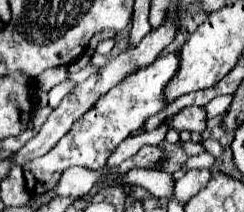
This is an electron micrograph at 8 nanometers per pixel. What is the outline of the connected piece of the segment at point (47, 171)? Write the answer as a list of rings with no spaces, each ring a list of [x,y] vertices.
[[[173,52],[167,56],[159,56],[157,62],[153,62],[151,66],[145,66],[143,70],[137,70],[135,74],[127,76],[119,86],[103,94],[103,98],[99,98],[75,122],[75,126],[55,144],[53,150],[49,150],[45,156],[29,160],[23,166],[25,180],[27,178],[35,180],[37,184],[41,184],[41,190],[47,192],[55,188],[61,174],[71,166],[85,166],[93,170],[101,168],[121,140],[137,132],[149,116],[167,108],[167,102],[163,102],[163,86],[167,86],[167,82],[171,80],[171,74],[175,74],[177,68],[179,68],[179,52]]]

